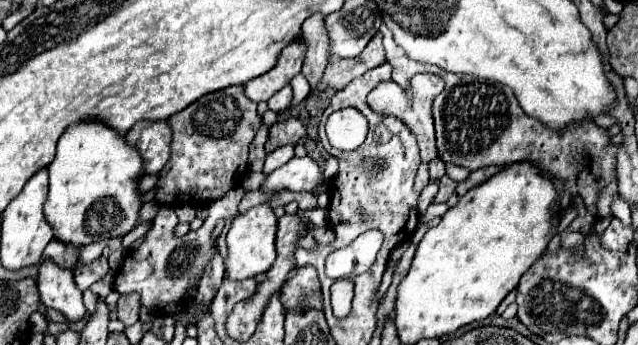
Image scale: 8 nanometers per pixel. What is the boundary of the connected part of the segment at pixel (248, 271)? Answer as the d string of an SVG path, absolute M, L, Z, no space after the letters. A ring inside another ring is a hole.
M261 203L251 207L249 211L237 215L227 233L227 263L225 275L229 279L249 279L259 273L265 273L275 261L275 233L277 233L277 217L269 203Z

